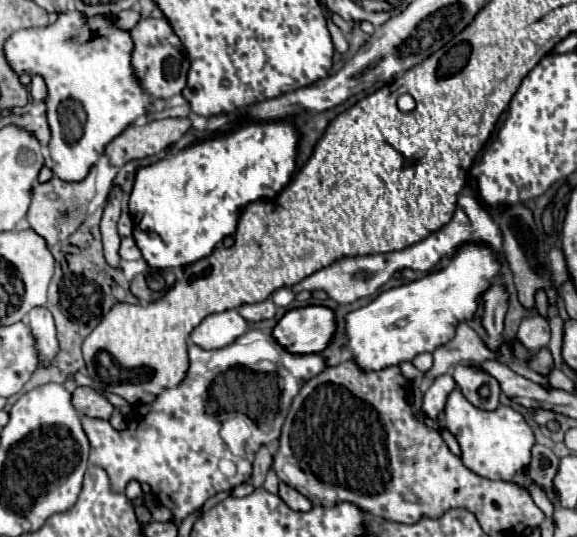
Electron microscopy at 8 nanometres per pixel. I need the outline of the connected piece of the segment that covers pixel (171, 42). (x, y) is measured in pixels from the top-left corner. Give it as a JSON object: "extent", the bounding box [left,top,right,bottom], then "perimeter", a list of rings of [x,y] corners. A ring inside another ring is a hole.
{"extent":[131,18,189,98],"perimeter":[[[145,18],[131,30],[131,36],[135,42],[131,64],[139,76],[143,90],[153,98],[171,98],[181,94],[183,86],[187,86],[189,60],[183,50],[183,42],[179,42],[179,36],[171,30],[167,18]]]}

